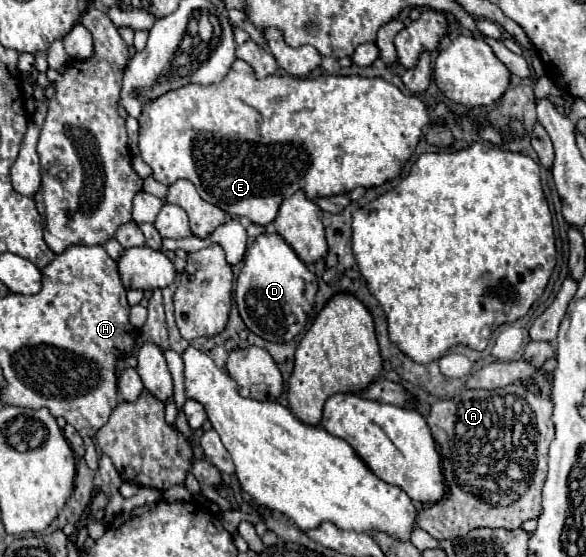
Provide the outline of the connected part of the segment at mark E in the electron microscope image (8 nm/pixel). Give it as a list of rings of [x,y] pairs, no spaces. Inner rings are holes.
[[[235,60],[229,74],[223,78],[223,82],[217,82],[215,86],[181,86],[179,90],[171,90],[151,102],[147,102],[147,106],[143,106],[141,116],[139,116],[139,150],[143,160],[151,166],[153,170],[153,178],[165,186],[171,186],[175,180],[185,178],[189,182],[195,184],[197,192],[211,204],[223,208],[227,214],[235,216],[247,216],[251,222],[259,224],[259,226],[267,226],[269,222],[275,220],[277,210],[283,202],[283,198],[293,196],[299,188],[307,192],[307,196],[311,200],[317,200],[321,196],[333,196],[333,194],[343,194],[343,192],[351,192],[357,186],[363,188],[371,188],[371,186],[381,186],[387,180],[393,180],[403,162],[413,154],[419,138],[423,136],[423,130],[431,124],[447,124],[455,120],[455,112],[445,106],[445,104],[435,104],[435,108],[427,108],[427,104],[417,98],[417,96],[407,96],[403,94],[397,86],[385,82],[383,78],[375,76],[375,78],[365,78],[365,76],[317,76],[317,78],[295,78],[295,76],[267,76],[267,78],[255,78],[253,68],[243,62],[243,60]]]

